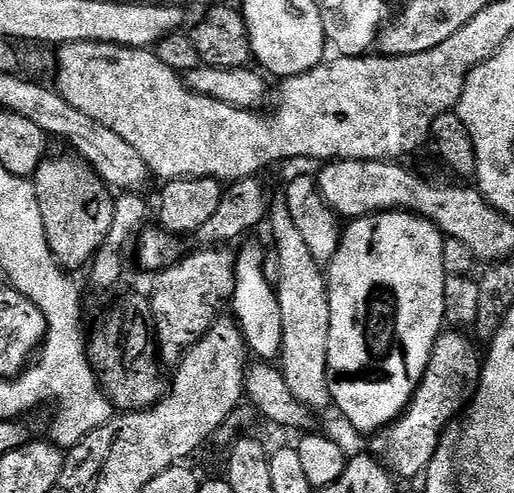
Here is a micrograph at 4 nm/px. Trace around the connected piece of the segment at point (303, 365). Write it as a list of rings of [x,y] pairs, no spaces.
[[[273,195],[266,217],[272,223],[272,240],[276,243],[274,287],[278,307],[282,310],[282,350],[278,367],[284,373],[290,394],[308,408],[319,410],[332,404],[328,385],[328,355],[330,354],[330,298],[328,277],[321,261],[310,254],[310,246],[302,238],[294,218],[290,218],[287,195]]]

